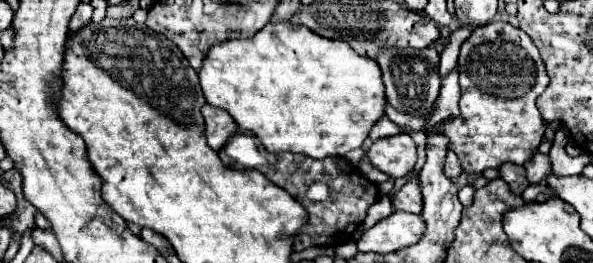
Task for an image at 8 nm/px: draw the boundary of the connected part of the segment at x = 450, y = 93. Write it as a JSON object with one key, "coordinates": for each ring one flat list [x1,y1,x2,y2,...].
{"coordinates":[[454,70,452,74,448,74,442,80,442,88,440,88,440,96,438,96,438,106,434,116,430,118,430,122,426,124,428,130,432,130,432,126,436,122,442,122,448,116,456,116,458,114,458,100,460,100,460,88,458,88,458,72]]}

